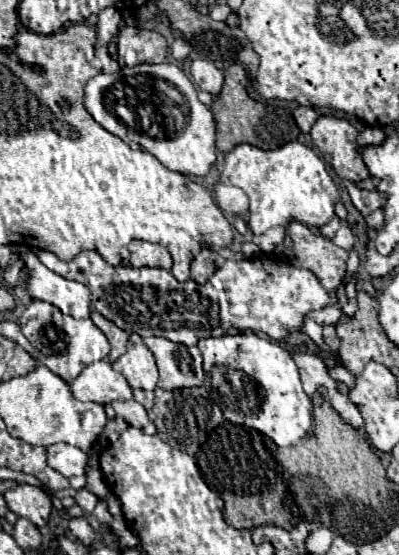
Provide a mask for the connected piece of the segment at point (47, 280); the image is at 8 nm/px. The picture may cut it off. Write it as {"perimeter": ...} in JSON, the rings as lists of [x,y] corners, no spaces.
{"perimeter":[[[25,252],[21,256],[29,270],[27,292],[33,300],[49,302],[57,306],[63,314],[69,314],[73,318],[89,318],[91,294],[87,286],[51,272],[39,262],[39,258],[33,252]]]}

